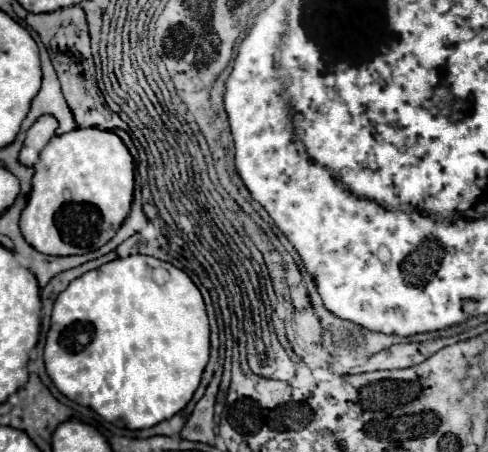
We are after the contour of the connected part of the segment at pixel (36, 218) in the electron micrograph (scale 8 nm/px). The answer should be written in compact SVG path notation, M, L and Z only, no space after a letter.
M74 129L52 137L34 165L32 191L20 217L24 239L44 255L84 255L108 243L134 199L134 159L112 131Z

